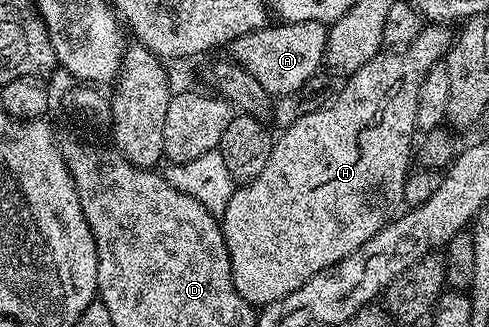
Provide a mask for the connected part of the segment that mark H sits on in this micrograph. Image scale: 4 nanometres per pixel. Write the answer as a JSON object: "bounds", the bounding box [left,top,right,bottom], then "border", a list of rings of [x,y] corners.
{"bounds":[220,25,452,309],"border":[[[446,25],[423,26],[422,32],[401,50],[387,50],[385,53],[377,55],[372,61],[368,61],[368,65],[356,69],[356,73],[348,76],[344,89],[336,98],[317,107],[315,111],[308,112],[304,117],[300,117],[300,121],[296,121],[296,125],[285,128],[275,138],[272,157],[268,157],[268,165],[264,165],[260,177],[256,177],[251,183],[235,186],[232,201],[228,201],[228,209],[224,209],[220,222],[224,241],[228,245],[228,257],[232,265],[236,293],[240,293],[240,297],[244,297],[244,301],[261,309],[272,301],[280,301],[280,297],[288,297],[288,293],[300,289],[300,285],[304,285],[304,281],[316,277],[316,273],[336,265],[336,261],[344,261],[344,257],[348,257],[348,253],[356,253],[356,249],[360,249],[360,245],[364,245],[364,241],[376,237],[376,233],[380,233],[380,229],[384,229],[387,223],[399,214],[404,203],[404,181],[412,170],[412,148],[416,143],[414,126],[416,93],[420,93],[420,85],[424,81],[428,69],[432,69],[432,65],[439,62],[449,51],[452,42],[452,31],[450,30],[451,28]]]}

